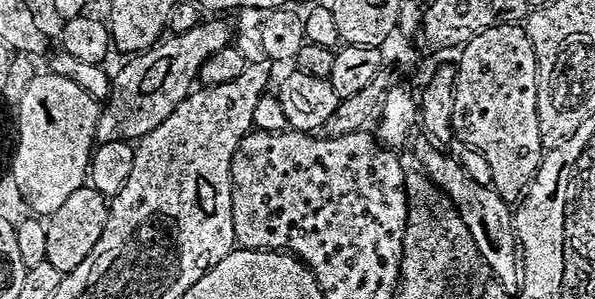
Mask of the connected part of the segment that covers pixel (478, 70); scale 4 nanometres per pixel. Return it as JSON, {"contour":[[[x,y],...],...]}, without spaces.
{"contour":[[[498,23],[495,27],[486,28],[484,31],[477,32],[471,40],[465,43],[458,52],[457,70],[455,73],[455,96],[453,97],[453,135],[456,140],[460,139],[463,147],[472,147],[485,157],[485,162],[489,164],[489,173],[491,174],[491,186],[506,203],[515,205],[523,198],[524,191],[534,179],[537,169],[541,165],[545,154],[545,140],[541,133],[541,125],[537,117],[537,81],[539,80],[539,66],[537,57],[533,49],[533,41],[527,35],[526,26],[516,23]]]}

